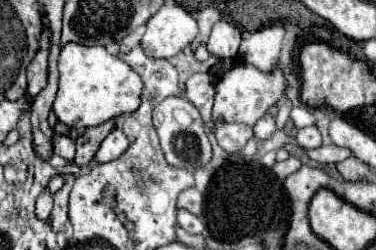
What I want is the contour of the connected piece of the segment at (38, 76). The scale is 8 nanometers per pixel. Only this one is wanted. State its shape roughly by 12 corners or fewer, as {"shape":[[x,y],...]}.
{"shape":[[47,30],[27,66],[27,96],[47,84]]}

